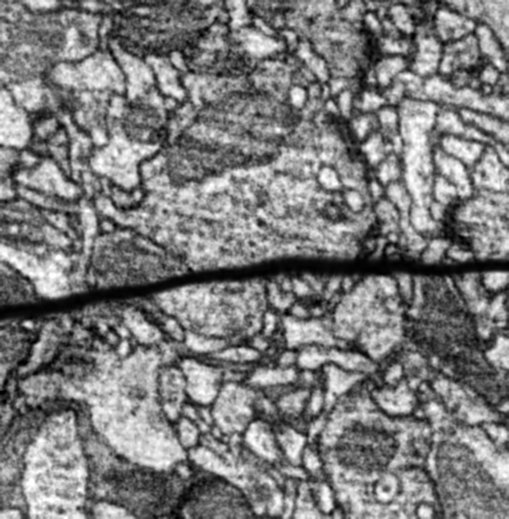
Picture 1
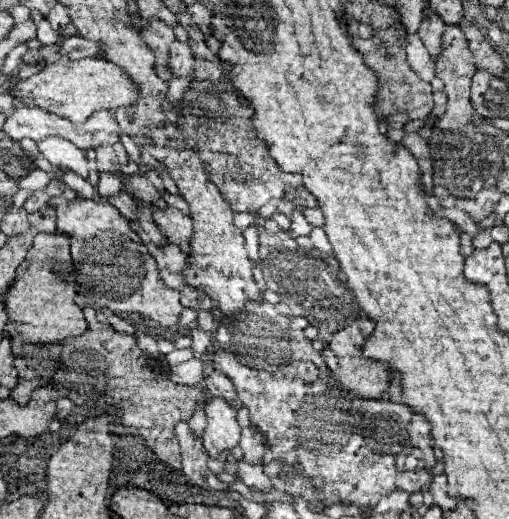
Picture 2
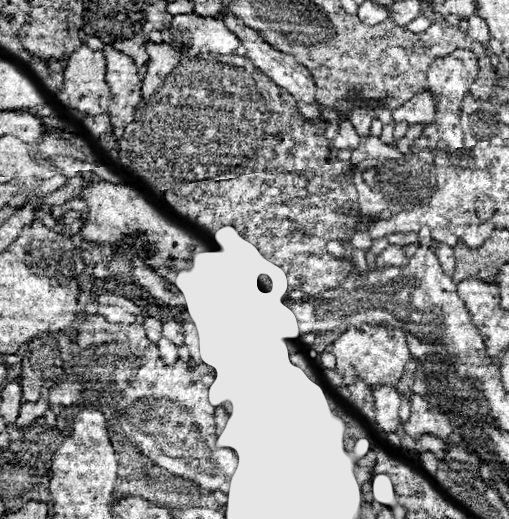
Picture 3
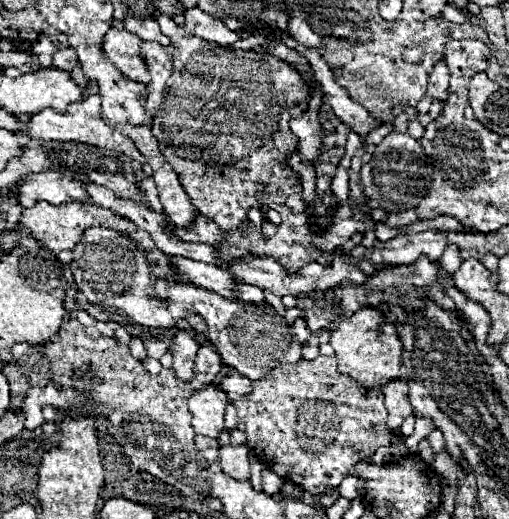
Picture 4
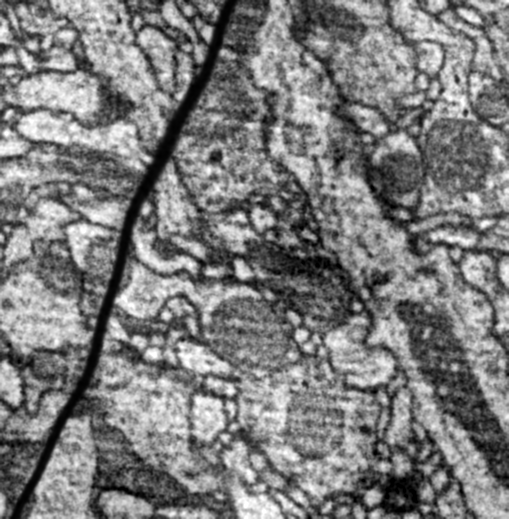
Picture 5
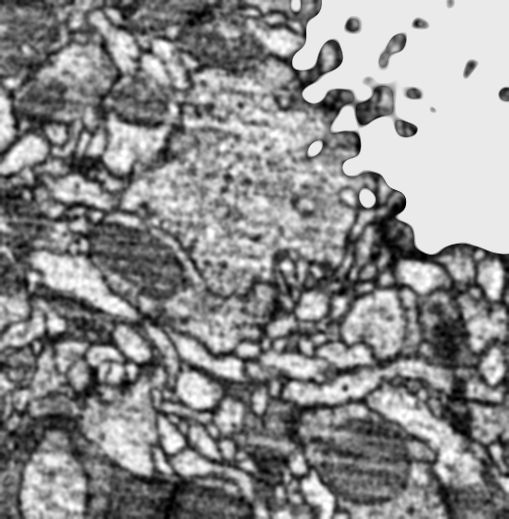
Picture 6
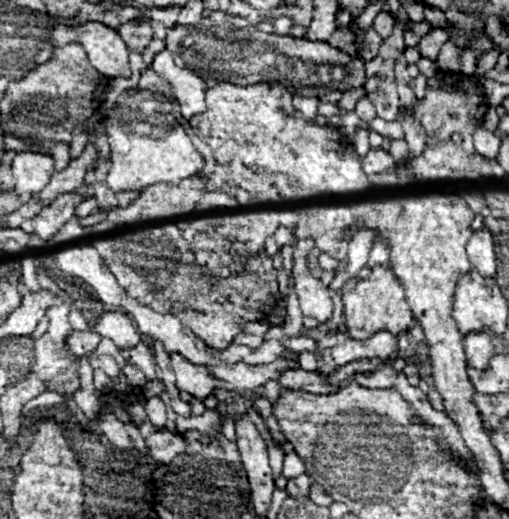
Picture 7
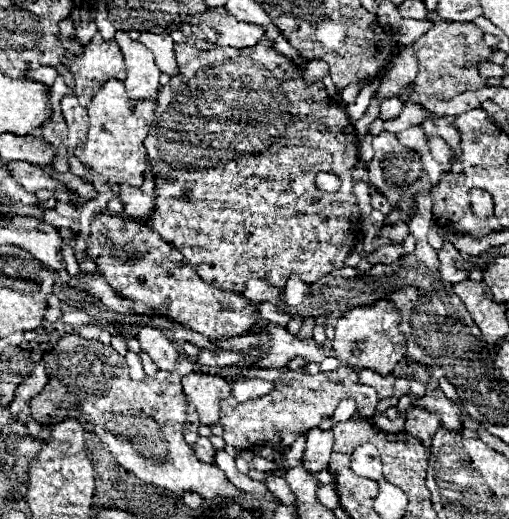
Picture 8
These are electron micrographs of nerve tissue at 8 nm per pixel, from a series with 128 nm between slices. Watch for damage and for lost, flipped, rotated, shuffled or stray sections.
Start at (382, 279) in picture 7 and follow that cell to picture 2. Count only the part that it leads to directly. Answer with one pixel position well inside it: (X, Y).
(361, 376)

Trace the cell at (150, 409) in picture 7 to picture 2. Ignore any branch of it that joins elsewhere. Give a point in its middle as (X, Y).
(254, 476)

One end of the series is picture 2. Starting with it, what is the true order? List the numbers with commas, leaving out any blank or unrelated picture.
2, 5, 4, 3, 8, 1, 6, 7

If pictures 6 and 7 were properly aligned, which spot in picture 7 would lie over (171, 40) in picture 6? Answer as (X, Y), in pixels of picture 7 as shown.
(172, 51)

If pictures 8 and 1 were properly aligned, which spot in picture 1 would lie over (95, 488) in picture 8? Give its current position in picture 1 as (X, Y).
(94, 478)

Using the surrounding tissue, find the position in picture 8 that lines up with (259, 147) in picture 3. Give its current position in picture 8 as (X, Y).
(281, 136)

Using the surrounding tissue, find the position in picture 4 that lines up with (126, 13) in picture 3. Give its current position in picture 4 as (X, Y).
(147, 3)

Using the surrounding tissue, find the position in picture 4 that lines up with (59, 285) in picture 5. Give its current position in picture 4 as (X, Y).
(50, 281)

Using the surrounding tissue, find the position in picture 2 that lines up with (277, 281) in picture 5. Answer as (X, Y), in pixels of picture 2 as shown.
(286, 285)

